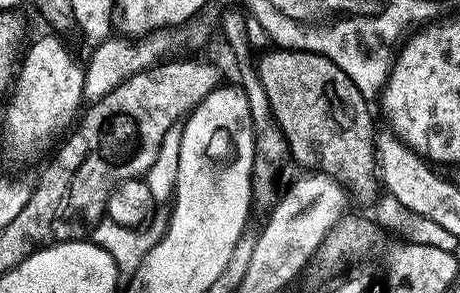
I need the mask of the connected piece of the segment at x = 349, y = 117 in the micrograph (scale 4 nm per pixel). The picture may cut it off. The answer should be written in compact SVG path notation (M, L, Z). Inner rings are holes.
M270 50L263 56L266 57L256 64L260 82L268 96L271 115L287 140L289 159L295 160L304 168L302 170L329 175L358 205L375 205L380 196L376 131L369 108L371 105L361 90L334 62L313 50Z

